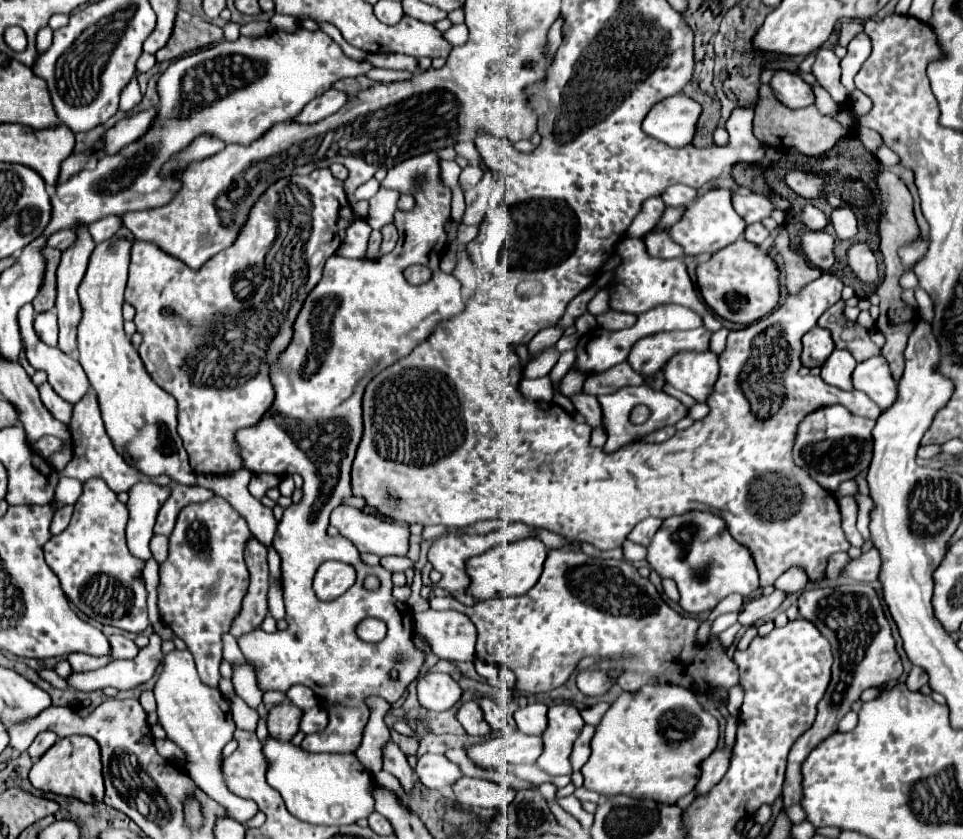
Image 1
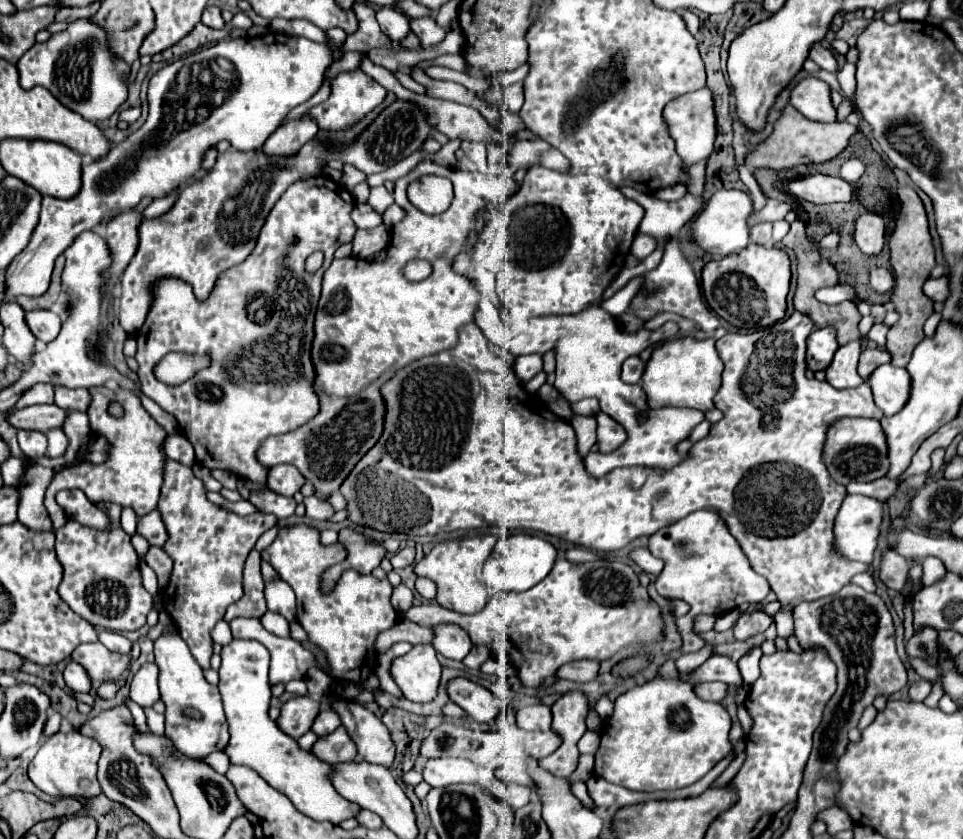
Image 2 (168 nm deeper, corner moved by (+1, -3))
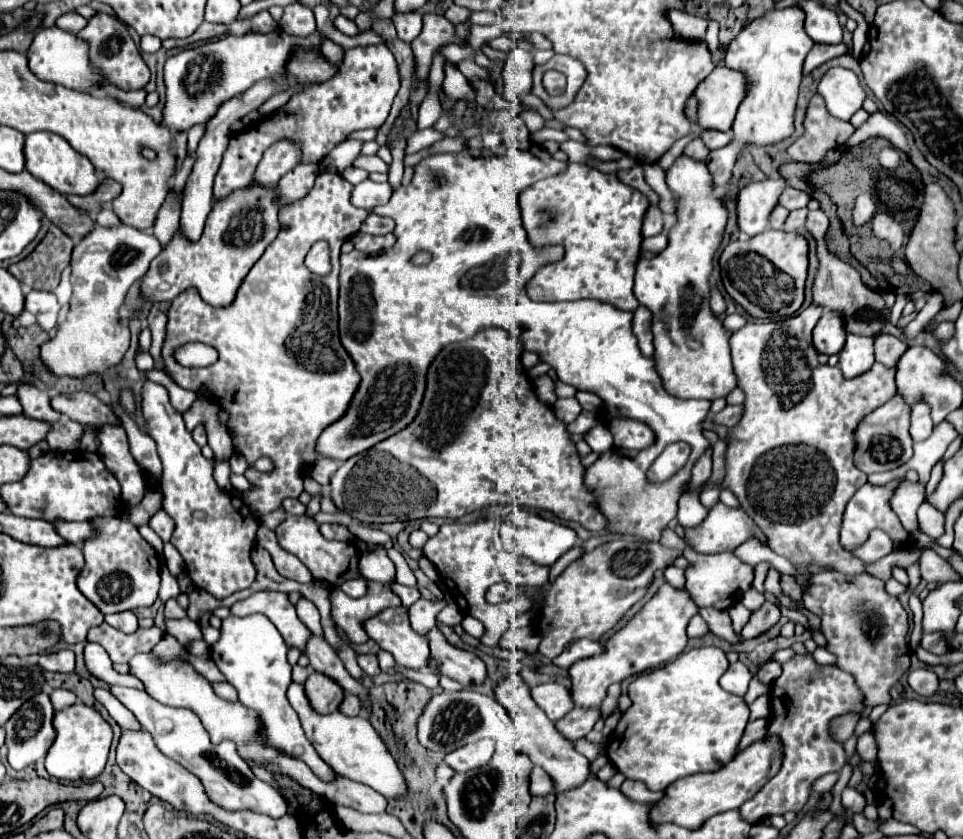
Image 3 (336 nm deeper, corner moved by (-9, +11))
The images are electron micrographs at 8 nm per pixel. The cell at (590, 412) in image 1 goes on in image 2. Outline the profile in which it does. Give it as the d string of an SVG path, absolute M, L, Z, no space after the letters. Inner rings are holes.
M597 412L597 422L599 422L599 428L597 428L597 444L599 444L599 450L601 452L609 452L613 448L619 448L623 442L625 442L625 430L613 422L607 414L603 412Z

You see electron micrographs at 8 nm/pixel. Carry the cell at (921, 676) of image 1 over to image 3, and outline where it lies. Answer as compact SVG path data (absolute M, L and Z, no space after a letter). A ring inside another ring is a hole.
M921 668L921 670L913 670L909 674L909 686L923 698L929 698L931 694L935 694L937 686L939 686L939 680L937 680L937 674L927 670L927 668Z

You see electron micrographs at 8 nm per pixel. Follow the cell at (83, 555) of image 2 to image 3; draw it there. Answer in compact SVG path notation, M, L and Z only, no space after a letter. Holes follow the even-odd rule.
M97 518L91 524L99 530L99 536L83 544L85 566L77 576L77 588L81 594L91 600L103 614L151 606L159 592L161 564L153 546L141 538L137 526L121 518Z

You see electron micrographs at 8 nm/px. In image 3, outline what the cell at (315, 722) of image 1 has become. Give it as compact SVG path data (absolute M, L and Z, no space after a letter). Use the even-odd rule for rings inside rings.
M347 694L341 708L339 708L343 714L347 716L357 716L361 712L361 698L355 696L355 694Z

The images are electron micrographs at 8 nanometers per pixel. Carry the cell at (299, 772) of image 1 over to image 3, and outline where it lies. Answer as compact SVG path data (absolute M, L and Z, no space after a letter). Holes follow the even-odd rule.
M261 614L243 618L227 616L223 618L219 632L221 636L209 648L209 656L225 674L227 682L239 692L239 702L263 718L267 742L271 742L271 746L277 750L283 750L283 754L295 754L297 758L303 758L303 762L307 762L307 766L311 766L319 778L331 778L333 770L319 758L311 742L305 738L299 716L295 710L291 710L291 704L285 698L285 692L291 684L291 664L287 662L287 644L273 622Z

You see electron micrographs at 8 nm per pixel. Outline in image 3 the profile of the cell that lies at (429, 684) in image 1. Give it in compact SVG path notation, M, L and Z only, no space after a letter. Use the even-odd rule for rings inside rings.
M405 606L381 610L377 616L365 620L363 628L371 640L393 654L399 666L415 670L423 670L423 666L427 666L427 640L411 628Z

